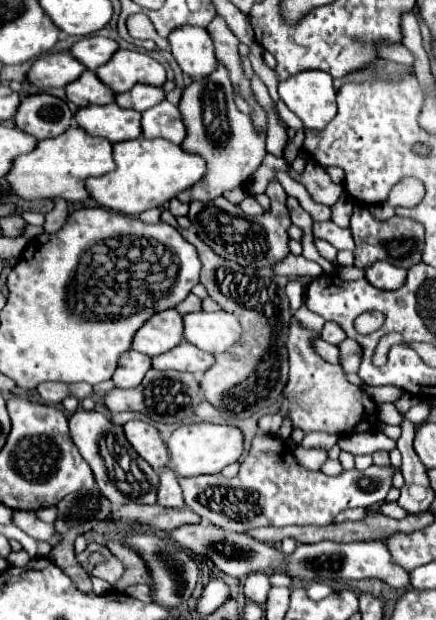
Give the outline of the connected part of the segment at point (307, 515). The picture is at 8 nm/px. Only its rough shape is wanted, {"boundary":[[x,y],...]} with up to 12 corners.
{"boundary":[[253,438],[239,474],[179,478],[223,530],[325,526],[371,508],[395,466],[309,472],[283,440]]}

